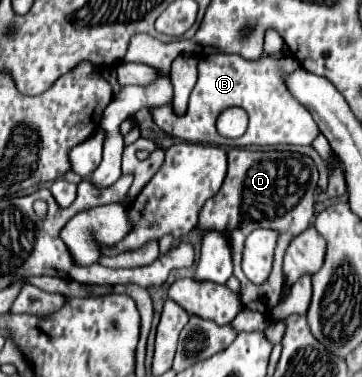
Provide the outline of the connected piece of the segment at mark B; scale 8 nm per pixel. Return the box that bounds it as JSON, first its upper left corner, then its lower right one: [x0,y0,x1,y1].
[153,53,319,151]

